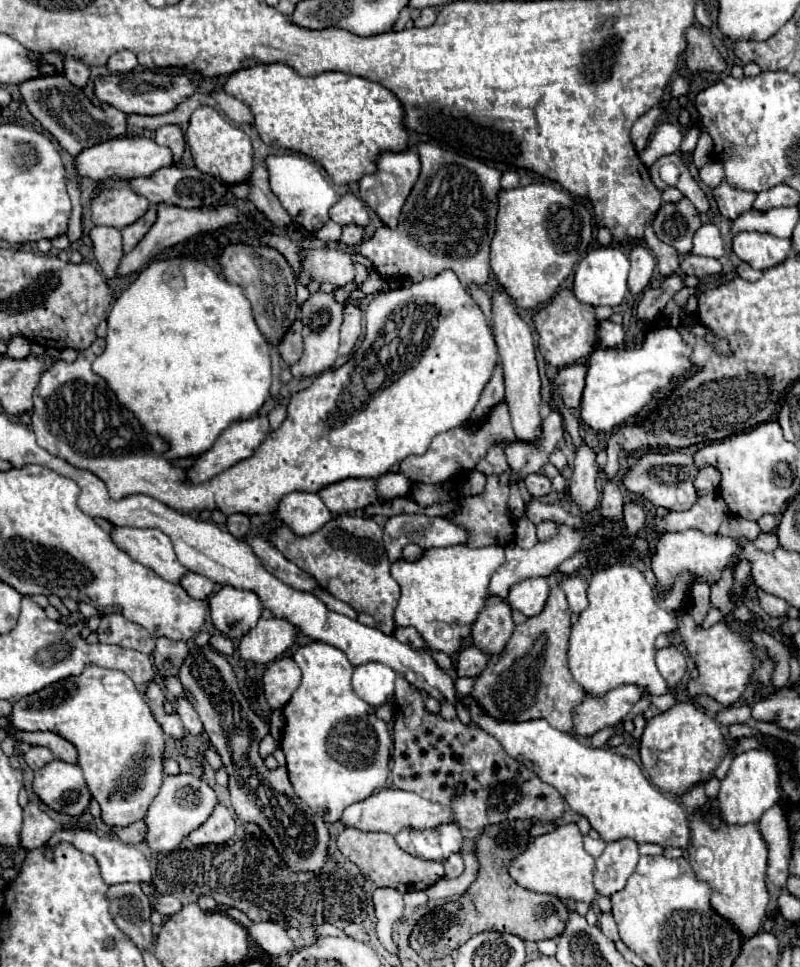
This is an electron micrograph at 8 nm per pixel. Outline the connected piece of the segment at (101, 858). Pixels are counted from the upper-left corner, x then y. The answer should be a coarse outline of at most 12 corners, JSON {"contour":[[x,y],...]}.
{"contour":[[58,831],[46,855],[58,843],[98,859],[106,883],[148,883],[148,857],[116,835]]}

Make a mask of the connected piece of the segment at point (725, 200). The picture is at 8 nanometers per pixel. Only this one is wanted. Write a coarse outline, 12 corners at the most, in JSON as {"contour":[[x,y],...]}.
{"contour":[[722,181],[712,191],[722,217],[734,221],[752,209],[756,193]]}

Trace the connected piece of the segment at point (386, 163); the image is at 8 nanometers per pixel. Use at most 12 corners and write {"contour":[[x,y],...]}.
{"contour":[[412,149],[384,151],[360,197],[396,227],[420,159]]}

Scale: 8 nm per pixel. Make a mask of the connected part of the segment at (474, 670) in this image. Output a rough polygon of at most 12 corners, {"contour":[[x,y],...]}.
{"contour":[[476,645],[458,655],[460,677],[478,677],[490,655]]}

